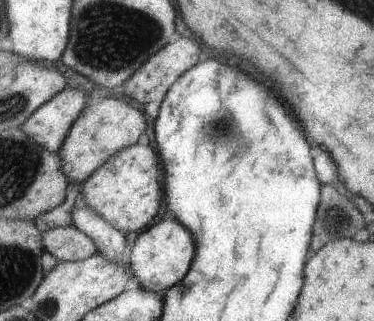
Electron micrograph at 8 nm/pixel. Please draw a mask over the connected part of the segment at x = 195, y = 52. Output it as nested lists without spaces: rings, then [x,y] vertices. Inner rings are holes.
[[[191,37],[177,39],[177,41],[169,43],[167,47],[163,47],[161,51],[157,51],[155,55],[151,55],[151,57],[123,83],[120,91],[123,91],[128,98],[133,99],[137,104],[145,105],[145,103],[151,103],[151,101],[157,101],[157,103],[161,104],[177,79],[186,71],[189,71],[193,65],[199,63],[201,53],[203,53],[203,51],[201,51],[201,45],[199,45],[195,39],[191,39]]]

